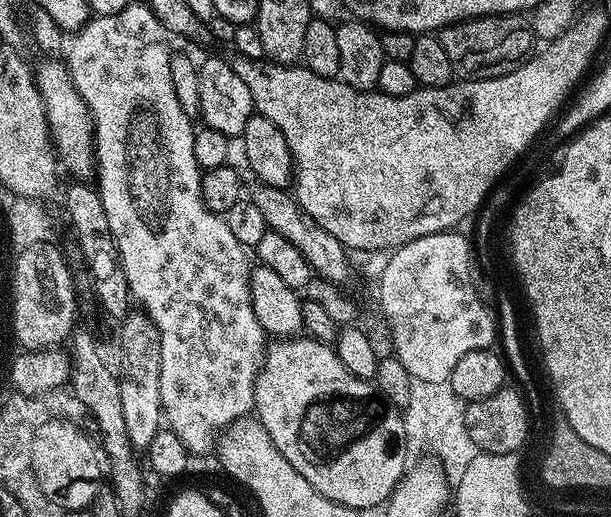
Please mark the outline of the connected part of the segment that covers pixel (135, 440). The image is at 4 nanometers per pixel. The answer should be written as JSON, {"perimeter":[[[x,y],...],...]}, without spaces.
{"perimeter":[[[142,311],[130,312],[119,329],[119,393],[117,406],[124,410],[130,443],[137,451],[145,451],[162,430],[161,349],[156,326]]]}

